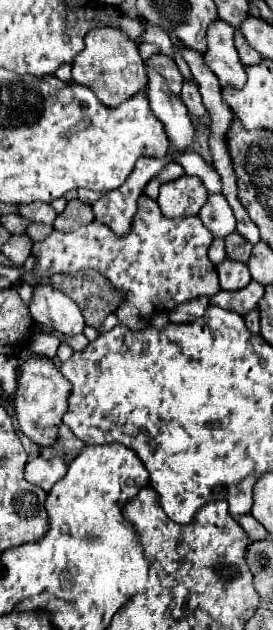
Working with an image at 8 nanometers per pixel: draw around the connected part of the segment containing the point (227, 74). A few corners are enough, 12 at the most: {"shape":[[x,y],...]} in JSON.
{"shape":[[217,18],[207,30],[205,64],[221,86],[247,76],[233,46],[233,26]]}

